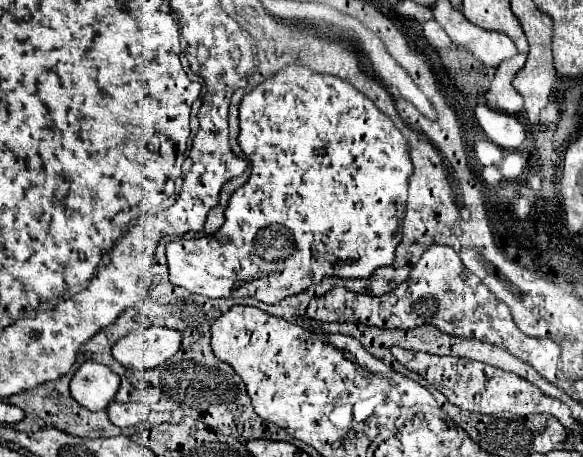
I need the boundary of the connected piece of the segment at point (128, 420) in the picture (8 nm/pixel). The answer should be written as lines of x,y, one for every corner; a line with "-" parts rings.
110,402
108,408
108,418
112,424
120,426
120,428
132,428
132,426
138,426
142,424
148,414
150,414
150,408
140,404
140,402

